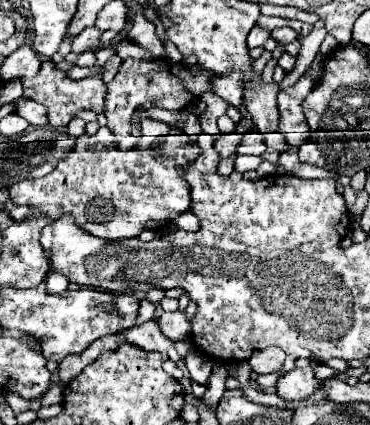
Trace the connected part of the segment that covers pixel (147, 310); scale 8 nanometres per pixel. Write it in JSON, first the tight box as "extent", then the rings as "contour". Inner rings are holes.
{"extent":[134,298,156,326],"contour":[[[140,298],[140,308],[138,308],[138,316],[136,316],[134,324],[140,326],[140,324],[152,320],[154,318],[154,310],[156,310],[156,306],[152,302],[148,302],[146,298]]]}

